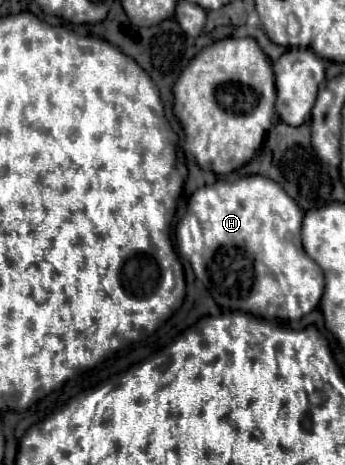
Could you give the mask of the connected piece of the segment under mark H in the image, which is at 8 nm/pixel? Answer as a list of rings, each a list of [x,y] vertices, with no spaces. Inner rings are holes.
[[[262,175],[242,177],[238,181],[216,181],[214,185],[200,187],[192,197],[190,196],[187,209],[190,211],[180,222],[183,224],[178,225],[176,239],[179,253],[189,259],[191,267],[196,259],[194,253],[204,250],[204,245],[206,245],[204,273],[206,273],[206,265],[212,261],[218,249],[238,247],[240,251],[246,253],[246,257],[252,259],[254,285],[248,297],[240,301],[240,309],[236,311],[246,311],[262,319],[300,319],[318,307],[322,291],[324,291],[324,275],[322,275],[322,269],[306,255],[302,245],[298,245],[300,243],[298,233],[302,225],[300,207],[296,205],[292,197],[288,197],[288,193],[276,181],[266,179]]]

